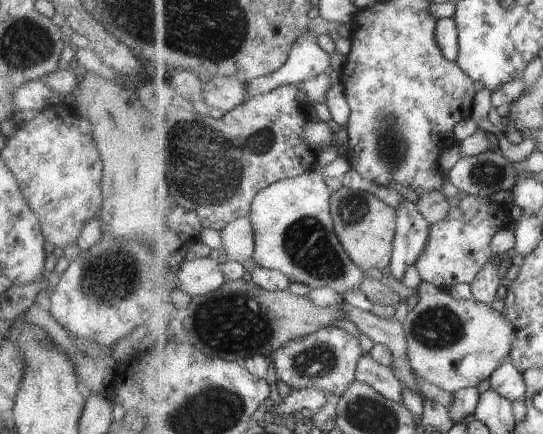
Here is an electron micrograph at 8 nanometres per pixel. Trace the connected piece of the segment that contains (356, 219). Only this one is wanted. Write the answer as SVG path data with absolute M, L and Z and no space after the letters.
M342 187L332 195L336 232L342 244L362 271L391 266L395 255L398 210L378 199L374 193Z

